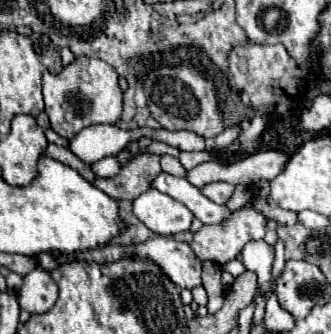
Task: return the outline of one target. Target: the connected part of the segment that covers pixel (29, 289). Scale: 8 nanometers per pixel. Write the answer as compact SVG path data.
M35 268L23 278L23 286L19 288L19 306L29 314L43 314L53 308L57 302L59 288L49 272Z

